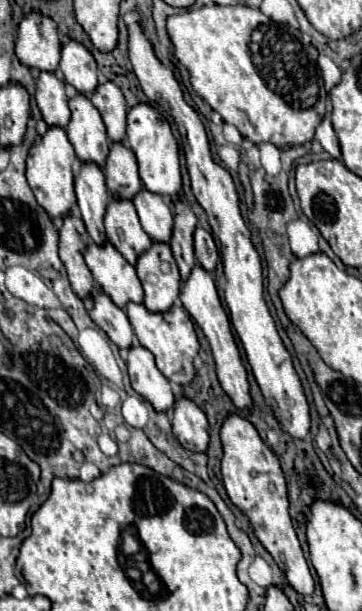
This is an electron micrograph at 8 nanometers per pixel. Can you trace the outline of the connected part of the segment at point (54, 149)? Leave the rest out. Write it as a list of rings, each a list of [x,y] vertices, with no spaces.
[[[48,126],[46,134],[38,138],[28,150],[28,170],[26,178],[28,184],[38,200],[38,204],[50,214],[50,218],[60,218],[68,214],[74,204],[76,204],[76,194],[74,194],[74,172],[72,164],[76,162],[74,146],[70,146],[68,134],[62,126]]]

